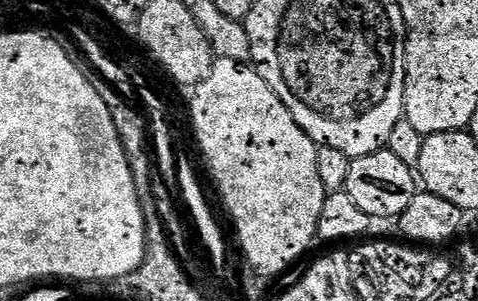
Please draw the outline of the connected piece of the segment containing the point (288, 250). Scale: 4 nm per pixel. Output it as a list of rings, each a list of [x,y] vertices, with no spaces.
[[[215,58],[211,62],[210,72],[193,90],[190,109],[197,120],[202,146],[217,171],[231,210],[239,217],[241,254],[246,263],[250,262],[258,270],[255,272],[259,276],[281,276],[289,272],[286,270],[309,249],[310,242],[315,242],[318,234],[320,209],[324,209],[328,194],[320,181],[320,173],[316,173],[318,147],[310,140],[308,133],[296,125],[284,101],[276,97],[268,81],[264,81],[264,77],[260,77],[253,66]]]

